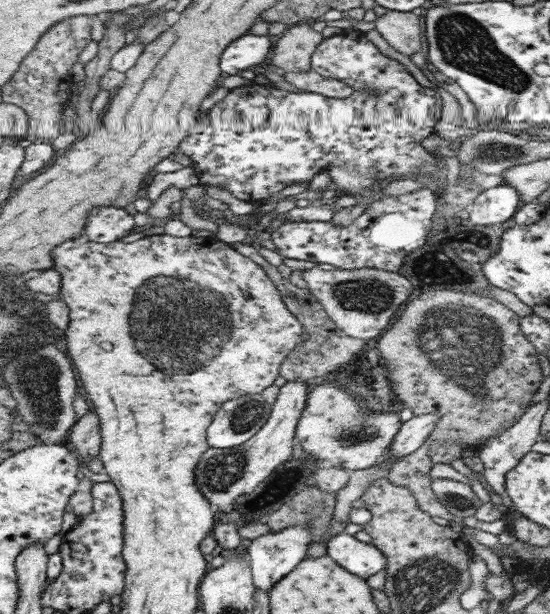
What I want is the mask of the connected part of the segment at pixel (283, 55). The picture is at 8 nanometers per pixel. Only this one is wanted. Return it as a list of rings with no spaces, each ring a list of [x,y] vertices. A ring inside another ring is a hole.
[[[305,23],[293,24],[282,34],[272,48],[269,64],[272,68],[282,68],[285,72],[307,72],[313,68],[312,57],[317,47],[324,41],[323,34],[316,32]]]

